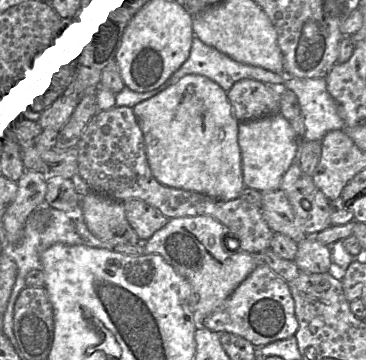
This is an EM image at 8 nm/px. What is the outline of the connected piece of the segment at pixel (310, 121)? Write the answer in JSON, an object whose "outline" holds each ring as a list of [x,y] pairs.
{"outline":[[[286,77],[283,87],[292,90],[298,98],[305,126],[302,141],[321,141],[329,131],[344,130],[344,120],[327,90],[325,77]]]}

